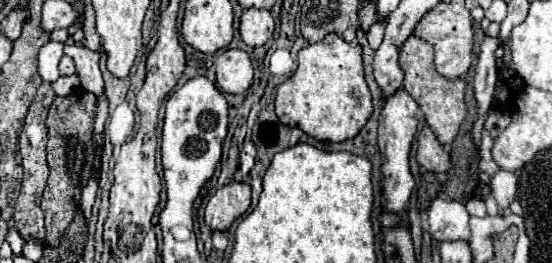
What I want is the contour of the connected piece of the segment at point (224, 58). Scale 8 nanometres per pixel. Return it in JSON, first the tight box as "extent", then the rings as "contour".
{"extent":[215,50,253,94],"contour":[[[223,50],[215,58],[217,86],[229,94],[243,94],[253,82],[253,62],[245,50]]]}

